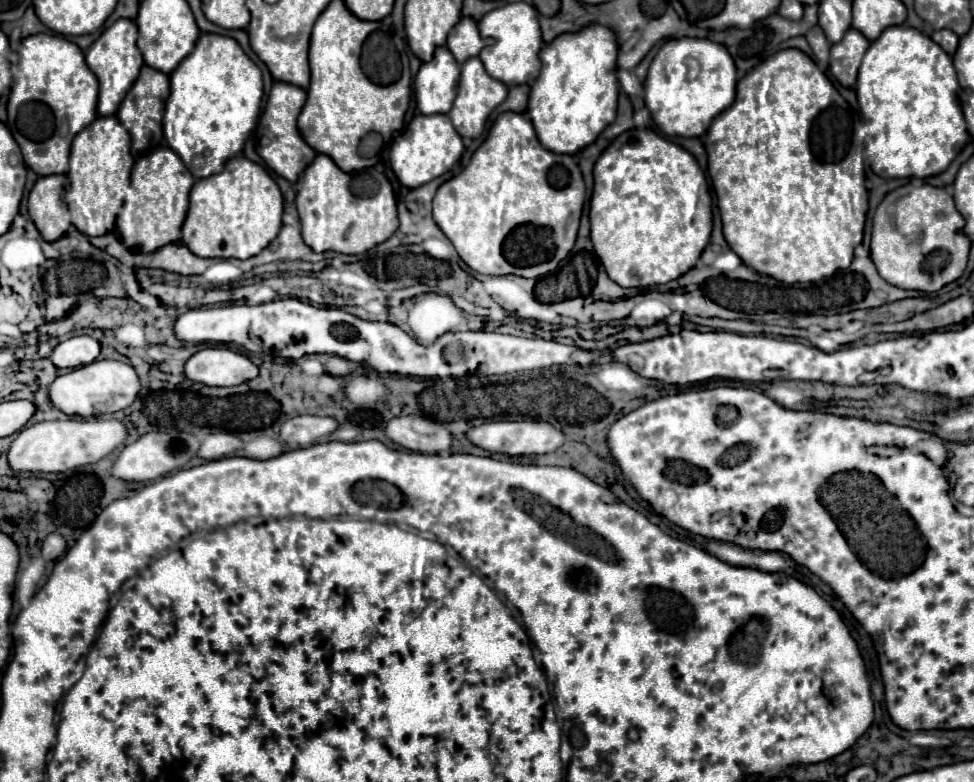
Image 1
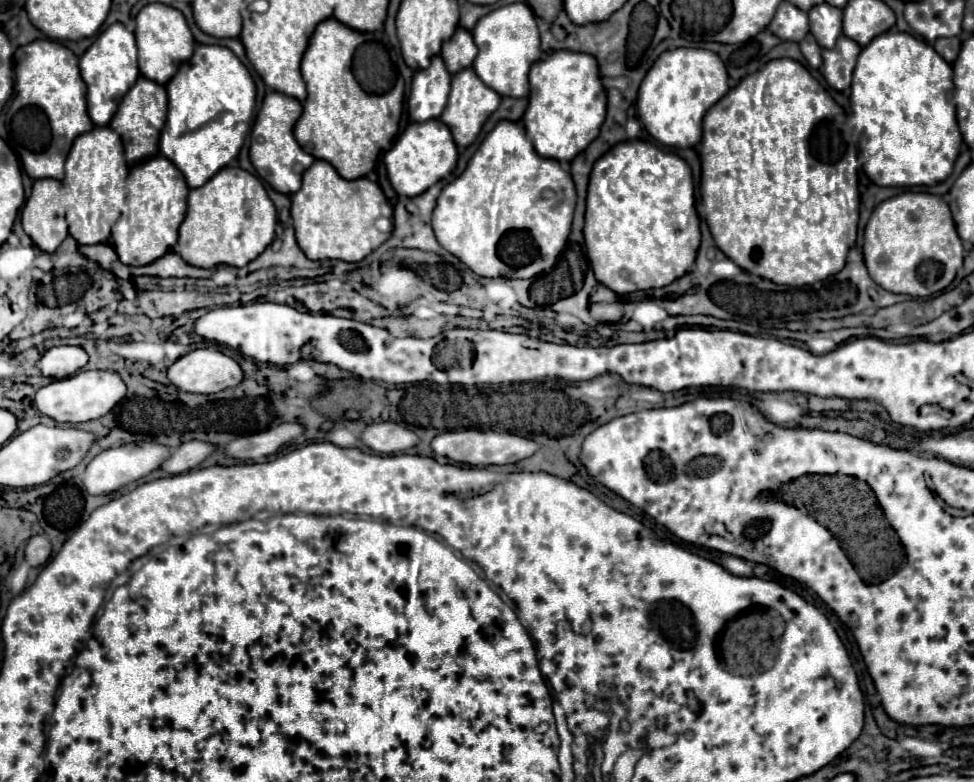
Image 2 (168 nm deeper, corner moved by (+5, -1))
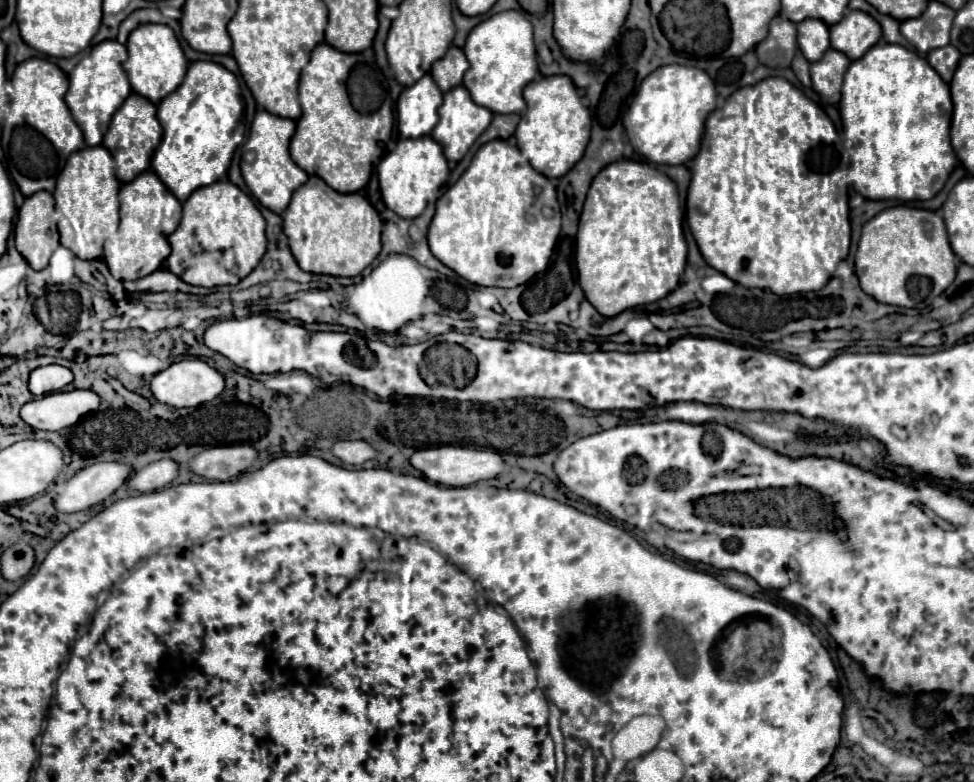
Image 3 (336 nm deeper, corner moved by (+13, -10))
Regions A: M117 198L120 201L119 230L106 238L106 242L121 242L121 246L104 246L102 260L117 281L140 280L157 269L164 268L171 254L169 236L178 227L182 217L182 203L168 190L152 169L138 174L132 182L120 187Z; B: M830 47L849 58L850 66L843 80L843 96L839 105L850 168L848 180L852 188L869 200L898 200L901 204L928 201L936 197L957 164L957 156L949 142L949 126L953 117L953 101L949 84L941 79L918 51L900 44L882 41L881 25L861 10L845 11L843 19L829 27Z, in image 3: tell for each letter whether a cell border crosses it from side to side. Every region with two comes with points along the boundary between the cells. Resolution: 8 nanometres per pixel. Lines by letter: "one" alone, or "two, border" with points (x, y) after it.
A: one
B: two, border (881, 40), (862, 55), (850, 61)

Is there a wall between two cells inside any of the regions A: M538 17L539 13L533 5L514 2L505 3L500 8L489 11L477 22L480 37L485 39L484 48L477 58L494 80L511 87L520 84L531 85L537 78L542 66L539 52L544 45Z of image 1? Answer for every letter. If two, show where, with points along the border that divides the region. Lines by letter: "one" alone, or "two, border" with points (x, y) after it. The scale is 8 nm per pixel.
A: one

